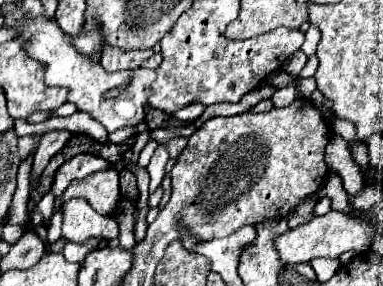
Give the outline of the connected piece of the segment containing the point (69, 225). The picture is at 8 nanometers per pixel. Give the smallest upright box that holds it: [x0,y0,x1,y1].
[62,199,118,243]

